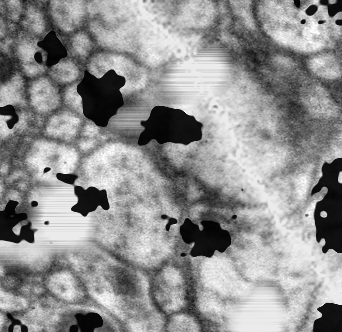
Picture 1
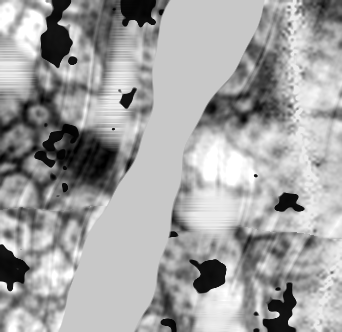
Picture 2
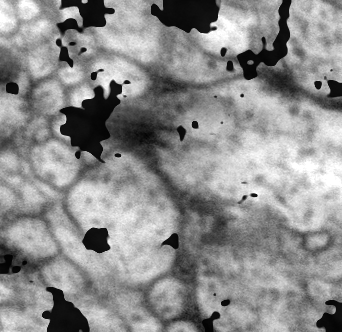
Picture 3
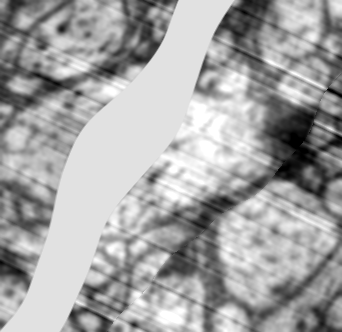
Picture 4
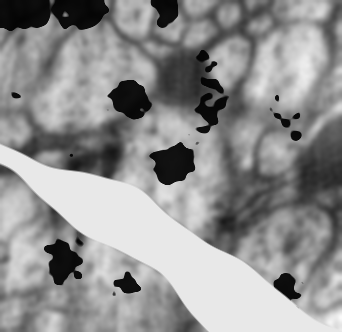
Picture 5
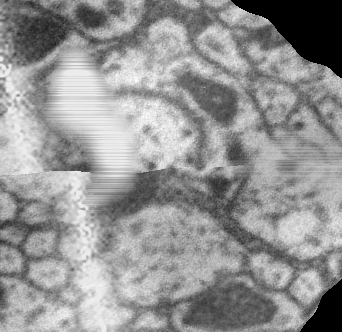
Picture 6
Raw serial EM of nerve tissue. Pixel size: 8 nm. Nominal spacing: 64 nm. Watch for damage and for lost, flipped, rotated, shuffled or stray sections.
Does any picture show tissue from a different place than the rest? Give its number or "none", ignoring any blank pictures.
none

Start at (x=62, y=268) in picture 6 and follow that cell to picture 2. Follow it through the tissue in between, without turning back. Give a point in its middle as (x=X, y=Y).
(x=16, y=142)

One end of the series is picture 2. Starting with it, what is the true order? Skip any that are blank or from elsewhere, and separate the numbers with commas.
2, 3, 4, 5, 1, 6

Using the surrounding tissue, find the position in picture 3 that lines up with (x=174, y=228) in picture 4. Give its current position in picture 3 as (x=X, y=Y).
(x=249, y=225)

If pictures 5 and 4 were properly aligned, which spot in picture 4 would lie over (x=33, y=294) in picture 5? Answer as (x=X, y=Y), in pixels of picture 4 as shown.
(x=123, y=276)

